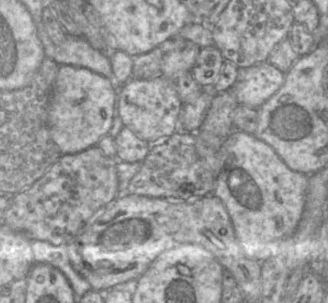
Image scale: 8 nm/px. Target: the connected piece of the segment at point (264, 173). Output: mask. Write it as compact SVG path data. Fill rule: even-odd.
M234 129L218 151L213 195L223 202L243 252L260 263L275 255L281 241L296 232L308 186L309 175L291 170L270 145L253 134Z

